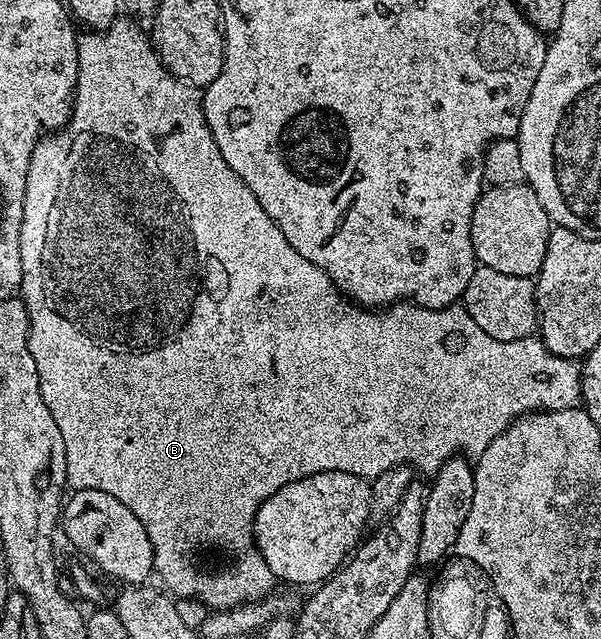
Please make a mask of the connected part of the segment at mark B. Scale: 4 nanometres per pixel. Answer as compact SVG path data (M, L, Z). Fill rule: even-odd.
M116 18L116 19L115 19L115 20L114 20L114 21L113 21L113 23L112 23L112 24L111 24L111 25L109 25L109 27L108 27L108 28L106 28L106 29L104 29L104 30L103 30L103 31L95 31L95 30L88 30L88 31L85 31L85 32L84 32L84 33L86 33L86 34L85 34L85 36L84 36L84 33L83 33L83 35L81 35L81 36L80 36L80 37L79 37L79 39L77 39L77 41L76 41L76 45L77 45L77 46L78 46L78 74L77 74L77 75L76 75L76 94L75 94L75 96L73 96L73 97L72 97L72 114L71 114L71 116L69 116L69 117L68 117L68 122L67 122L67 124L65 124L65 125L64 125L64 127L63 127L63 128L61 128L61 129L59 129L59 130L56 130L56 131L53 131L53 132L52 132L52 133L51 133L51 134L44 134L44 135L41 135L41 137L40 137L40 140L39 140L39 142L38 142L38 143L36 143L36 145L35 145L35 146L34 146L34 154L33 154L33 155L32 155L32 157L31 157L31 158L30 158L30 170L29 170L29 171L28 171L28 173L27 173L27 174L26 174L26 198L25 198L25 199L24 199L24 205L23 205L23 206L22 206L22 218L21 218L21 219L20 219L20 273L21 273L21 274L22 274L22 282L21 282L21 283L20 283L20 295L21 295L21 296L23 296L23 298L24 298L24 305L25 305L25 306L26 306L26 310L27 310L27 311L28 311L28 349L29 349L29 350L30 350L30 354L34 354L34 362L35 362L35 363L36 363L36 365L37 365L37 366L38 366L38 382L39 382L39 383L40 383L40 393L41 393L41 394L42 394L42 398L43 398L43 399L44 399L44 401L45 401L45 402L46 402L46 406L50 406L50 414L54 414L54 422L58 422L58 430L62 430L62 442L66 442L66 474L67 474L67 475L68 475L68 483L67 483L67 487L68 487L68 488L69 488L69 489L72 489L72 490L75 490L75 489L78 489L78 488L93 488L93 489L94 489L94 490L106 490L106 494L114 494L114 498L118 498L118 502L122 502L122 506L126 506L126 510L130 510L130 514L134 514L134 518L138 518L138 522L142 522L142 523L143 523L143 524L144 524L144 529L145 529L145 530L146 530L146 534L147 534L147 535L148 535L148 537L149 537L149 538L150 538L150 546L151 546L151 547L152 547L152 566L153 566L153 569L154 569L154 572L155 572L155 575L156 575L156 576L157 576L157 577L158 577L158 576L159 576L159 575L160 575L160 580L161 580L161 582L160 582L160 581L159 581L159 583L160 583L160 584L161 584L161 585L163 585L163 587L164 587L164 588L165 588L165 589L167 589L167 591L168 591L168 592L169 592L169 593L171 593L171 595L172 595L172 596L173 596L173 597L176 597L176 598L181 598L181 597L180 597L180 596L185 596L185 598L186 598L186 599L188 599L188 600L197 600L197 602L198 602L198 603L200 603L200 604L205 604L205 606L206 606L206 607L208 607L208 610L227 610L227 609L229 609L229 608L236 608L236 607L237 607L237 606L238 606L238 605L240 605L240 604L251 604L251 603L252 603L252 601L254 601L254 600L262 600L262 599L264 599L264 597L265 597L265 596L267 596L267 595L269 595L269 593L271 593L271 592L272 592L272 591L273 591L273 588L272 588L272 584L273 584L273 585L275 585L275 584L276 584L276 583L277 583L277 578L276 578L276 576L275 576L275 575L274 575L274 574L273 574L273 572L272 572L272 571L271 571L271 570L270 570L270 566L266 566L266 562L265 562L265 561L264 561L264 557L263 557L263 556L261 556L261 555L260 555L260 553L259 553L259 551L258 551L258 549L257 549L257 547L256 547L256 545L255 545L255 543L254 543L254 525L255 525L255 523L256 523L256 515L257 515L257 514L258 514L258 510L259 510L259 509L260 509L260 507L261 507L261 506L262 506L262 502L266 502L266 498L270 498L270 494L274 494L274 493L275 493L275 492L276 492L276 491L277 491L277 490L278 490L278 489L279 489L279 488L281 488L281 487L282 487L282 486L286 486L286 485L287 485L287 484L289 484L289 483L290 483L290 482L294 482L294 481L295 481L295 480L297 480L297 479L298 479L298 478L306 478L306 477L307 477L307 476L313 476L313 474L314 474L314 473L316 473L316 472L355 472L355 473L357 473L357 474L363 474L363 475L364 475L364 476L365 476L365 477L368 477L368 478L375 478L375 477L376 477L376 476L378 476L378 475L380 475L380 474L382 474L382 473L383 473L383 472L385 472L385 471L386 471L386 470L390 470L390 469L391 469L391 468L393 468L393 467L394 467L394 466L398 466L398 465L399 465L399 464L402 464L402 465L405 465L405 466L411 466L411 467L412 467L412 468L413 468L413 469L416 469L416 470L418 470L418 468L425 468L425 470L426 470L426 471L428 471L428 474L434 474L434 473L436 473L436 471L438 471L438 469L439 469L439 468L441 468L441 466L442 466L442 465L443 465L443 464L444 464L444 463L445 463L445 462L446 462L446 461L448 461L448 459L449 459L449 458L450 458L450 457L451 457L451 456L459 456L459 455L461 455L461 454L463 454L463 455L464 455L464 456L465 456L465 457L468 457L468 458L478 458L478 457L480 457L480 456L481 456L481 455L482 455L482 453L484 453L484 451L485 451L485 450L486 450L486 446L490 446L490 442L494 442L494 438L498 438L498 434L502 434L502 433L503 433L503 432L505 432L505 431L506 431L506 429L507 429L507 428L509 428L509 426L510 426L510 425L512 425L512 424L513 424L513 422L515 422L515 421L516 421L516 420L517 420L517 418L519 418L519 416L525 416L525 415L526 415L526 413L528 413L528 412L534 412L534 411L537 411L537 410L543 410L543 411L546 411L546 412L553 412L553 411L554 411L554 410L566 410L566 409L567 409L567 408L579 408L579 407L581 407L581 404L582 404L582 401L581 401L581 398L580 398L580 369L581 369L581 365L580 365L580 364L579 364L579 363L577 363L577 361L576 361L576 360L567 360L567 359L566 359L566 358L562 358L562 357L561 357L561 356L555 356L555 355L554 355L554 354L550 354L550 350L549 350L549 349L548 349L548 348L547 348L547 346L546 346L546 345L544 345L544 342L543 342L543 340L541 340L541 339L539 339L539 338L537 338L537 337L536 337L536 336L535 336L535 335L531 335L531 336L527 336L527 337L526 337L526 338L518 338L518 339L517 339L517 340L515 340L515 341L514 341L514 342L498 342L498 338L490 338L490 334L486 334L486 330L481 330L481 328L480 328L480 327L478 327L478 322L474 322L474 318L470 318L470 314L469 314L469 313L468 313L468 311L467 311L467 310L465 310L465 308L464 308L464 307L462 307L462 306L449 306L449 307L446 307L446 308L420 308L420 307L419 307L419 306L417 306L417 304L414 304L414 303L411 303L411 302L401 302L401 303L399 303L399 304L389 304L389 305L387 305L387 307L385 307L385 308L384 308L384 309L383 309L383 310L373 310L373 309L371 309L371 308L366 308L366 307L363 307L363 306L361 306L361 305L359 305L359 304L357 304L357 303L355 303L355 302L353 302L353 301L351 301L351 300L349 300L349 299L347 299L347 298L346 298L346 297L345 297L345 295L344 295L344 293L343 293L343 292L341 292L341 291L340 291L340 289L339 289L339 288L337 288L337 287L336 287L336 285L335 285L335 284L333 284L333 283L332 283L332 281L331 281L331 280L329 280L329 278L328 278L328 275L327 275L327 274L325 274L325 272L323 272L323 271L322 271L322 270L318 270L318 266L314 266L314 262L306 262L306 258L302 258L302 254L298 254L298 250L294 250L294 246L290 246L290 242L286 242L286 238L285 238L285 237L284 237L284 235L283 235L283 234L282 234L282 230L278 230L278 226L277 226L277 225L276 225L276 223L274 223L274 222L273 222L273 220L272 220L272 219L271 219L271 218L270 218L270 214L266 214L266 210L262 210L262 206L258 206L258 198L254 198L254 193L252 193L252 192L251 192L251 190L250 190L250 186L246 186L246 182L242 182L242 178L238 178L238 174L234 174L234 170L230 170L230 166L226 166L226 158L222 158L222 154L221 154L221 153L220 153L220 151L219 151L219 150L218 150L218 142L214 142L214 134L210 134L210 126L209 126L209 125L208 125L208 123L207 123L207 122L206 122L206 114L205 114L205 113L204 113L204 97L203 97L203 95L202 95L202 92L201 92L201 89L198 89L198 88L196 88L196 87L194 87L194 86L193 86L193 85L192 85L192 84L187 84L187 83L186 83L186 82L185 82L185 80L180 80L180 79L179 79L179 78L177 78L177 77L176 77L176 76L172 76L172 75L171 75L171 74L170 74L170 73L169 73L169 72L168 72L168 71L166 71L166 70L165 70L165 68L164 68L164 64L163 64L163 63L162 63L162 62L161 62L161 60L160 60L160 55L159 55L159 54L157 54L157 52L156 52L156 50L155 50L155 48L153 48L153 47L152 47L152 41L151 41L151 39L150 39L150 36L149 36L149 33L148 33L148 32L147 32L147 31L145 31L145 29L144 29L144 32L143 32L143 30L142 30L142 29L140 29L140 28L139 28L139 26L138 26L138 25L136 25L136 24L139 24L139 23L136 23L136 22L133 22L133 21L132 21L132 20L131 20L131 19L128 19L128 18L123 18L123 19L124 19L124 20L122 20L122 18ZM203 544L209 544L209 546L210 546L210 547L212 547L212 548L228 548L228 547L232 547L232 552L233 552L233 554L234 554L234 555L236 555L236 561L234 561L234 562L233 562L233 564L232 564L232 565L230 565L230 566L229 566L229 568L224 568L224 569L222 569L222 570L221 570L221 572L203 572L203 570L202 570L202 569L200 569L200 568L195 568L195 566L194 566L194 565L192 565L192 555L194 555L194 554L195 554L195 552L196 552L196 548L200 548L200 547L202 547L202 546L203 546Z

